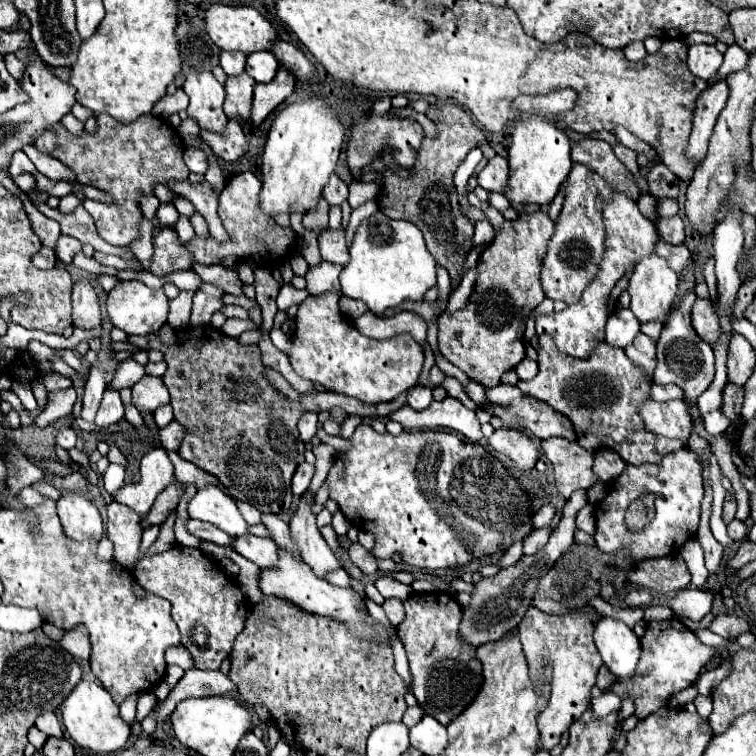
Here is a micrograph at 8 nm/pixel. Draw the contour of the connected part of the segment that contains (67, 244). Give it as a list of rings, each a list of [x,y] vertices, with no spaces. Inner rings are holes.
[[[61,236],[57,242],[57,260],[63,264],[71,264],[73,256],[81,252],[81,242],[71,236]]]

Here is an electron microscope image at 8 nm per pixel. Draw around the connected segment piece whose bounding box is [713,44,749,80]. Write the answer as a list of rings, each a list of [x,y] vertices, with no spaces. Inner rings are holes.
[[[737,44],[729,46],[727,52],[725,52],[725,62],[723,62],[721,70],[717,72],[717,76],[715,76],[713,80],[717,80],[717,78],[725,78],[725,76],[731,74],[731,72],[739,72],[741,68],[745,68],[747,60],[749,60],[749,54],[747,54],[743,48],[739,48]]]

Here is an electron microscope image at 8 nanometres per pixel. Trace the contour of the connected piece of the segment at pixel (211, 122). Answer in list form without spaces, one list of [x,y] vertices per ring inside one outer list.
[[[193,72],[183,84],[185,94],[189,96],[187,116],[207,132],[223,132],[227,116],[223,114],[225,90],[215,80],[211,72]]]

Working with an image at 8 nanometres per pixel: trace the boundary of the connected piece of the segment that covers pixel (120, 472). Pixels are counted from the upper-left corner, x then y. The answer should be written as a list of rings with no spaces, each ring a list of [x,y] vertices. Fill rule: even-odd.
[[[111,464],[107,468],[107,472],[103,474],[103,482],[105,482],[105,490],[115,496],[115,492],[123,486],[123,480],[125,480],[125,470],[119,466],[119,464]]]

